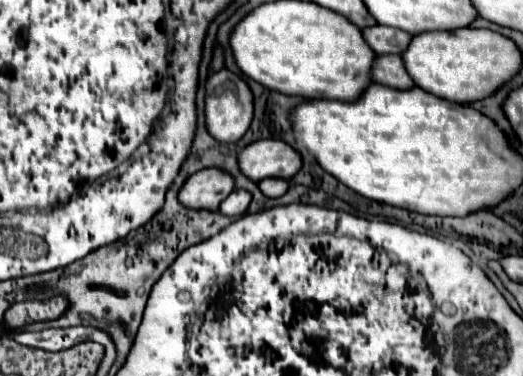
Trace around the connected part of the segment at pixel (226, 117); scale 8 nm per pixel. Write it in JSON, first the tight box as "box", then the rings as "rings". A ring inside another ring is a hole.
{"box":[205,70,253,142],"rings":[[[221,70],[217,74],[213,74],[207,80],[207,104],[205,104],[205,120],[207,120],[207,130],[219,140],[219,142],[237,142],[243,138],[243,134],[249,130],[251,120],[253,120],[253,92],[249,88],[249,84],[229,72],[229,70]],[[225,80],[233,82],[233,88],[229,88],[229,84]]]}

